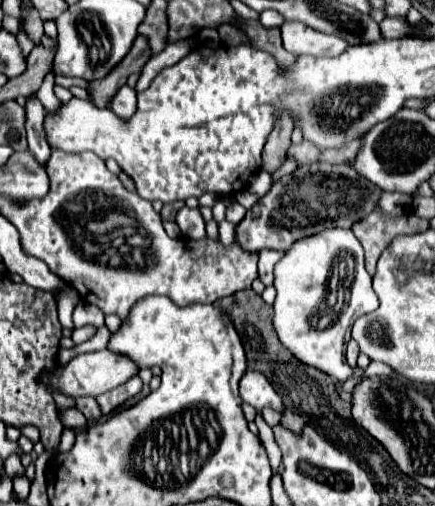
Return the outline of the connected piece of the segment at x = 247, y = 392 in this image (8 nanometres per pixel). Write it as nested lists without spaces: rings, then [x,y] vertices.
[[[248,370],[244,374],[244,378],[240,380],[240,398],[242,398],[242,402],[254,406],[258,412],[266,406],[270,406],[272,410],[284,412],[284,404],[282,404],[280,396],[274,392],[274,388],[266,380],[266,376],[260,372]]]

